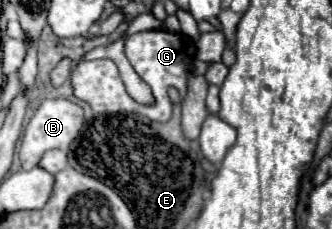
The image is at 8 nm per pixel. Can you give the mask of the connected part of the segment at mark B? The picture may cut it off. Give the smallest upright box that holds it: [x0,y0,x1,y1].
[19,98,85,170]

